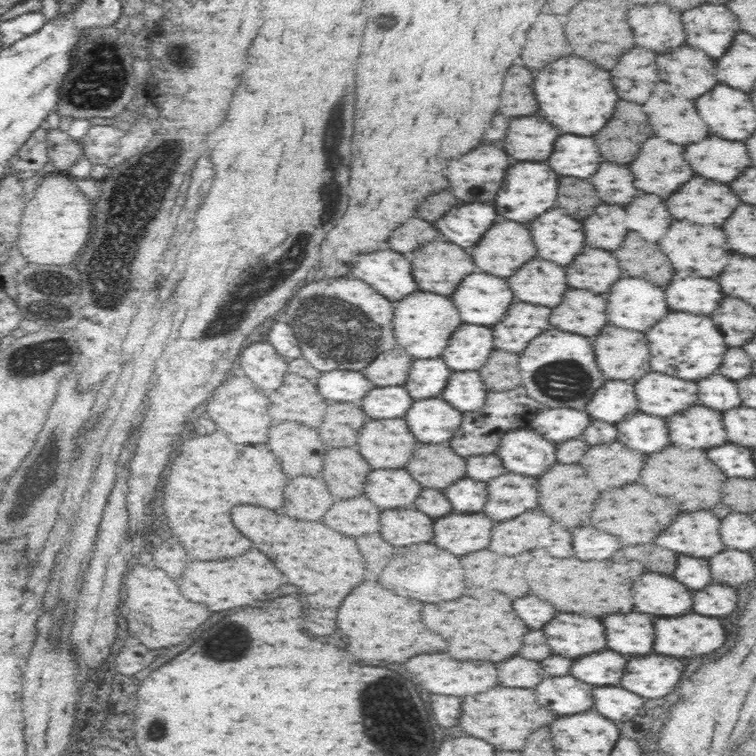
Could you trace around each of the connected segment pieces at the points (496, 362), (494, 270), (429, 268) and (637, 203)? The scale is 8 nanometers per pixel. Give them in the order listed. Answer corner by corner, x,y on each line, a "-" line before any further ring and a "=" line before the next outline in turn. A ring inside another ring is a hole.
492,350
486,366
482,366
478,372
488,392
510,391
523,384
518,372
518,354
=
506,220
494,224
470,254
484,272
508,278
536,256
536,246
524,224
=
430,242
420,254
410,256
414,262
414,276
422,286
422,290
434,294
452,294
456,286
472,272
476,266
472,258
460,246
450,242
=
638,189
638,196
626,207
626,228
628,232
636,231
646,241
657,244
668,232
672,222
671,215
665,206
668,198
648,194

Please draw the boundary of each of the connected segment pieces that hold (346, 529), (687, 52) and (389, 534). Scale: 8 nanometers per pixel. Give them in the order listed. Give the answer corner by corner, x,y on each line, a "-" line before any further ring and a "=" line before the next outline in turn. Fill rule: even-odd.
360,496
334,504
326,512
324,524
342,534
374,534
378,530
378,514
378,506
366,496
=
688,46
676,48
672,54
658,54
658,70
664,82
676,84
688,98
700,98
718,84
712,58
=
413,507
412,510
408,510
408,508
400,508
400,510
384,510
384,512
382,512
382,518
380,518
380,532
382,532
384,540
390,542
390,544
394,544
394,546
410,546
410,544
430,543
434,536
434,521
435,519

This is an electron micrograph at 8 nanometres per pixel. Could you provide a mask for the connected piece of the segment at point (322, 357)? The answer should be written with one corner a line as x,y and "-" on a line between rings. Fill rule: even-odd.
330,278
308,284
292,298
284,312
282,322
292,324
302,356
322,372
336,368
364,370
379,354
397,346
392,333
392,302
362,280

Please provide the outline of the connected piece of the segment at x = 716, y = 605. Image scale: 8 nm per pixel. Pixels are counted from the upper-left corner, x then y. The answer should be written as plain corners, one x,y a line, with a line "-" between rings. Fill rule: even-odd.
712,584
700,592
694,592
694,612
702,616
728,616
738,608
738,594
730,586

